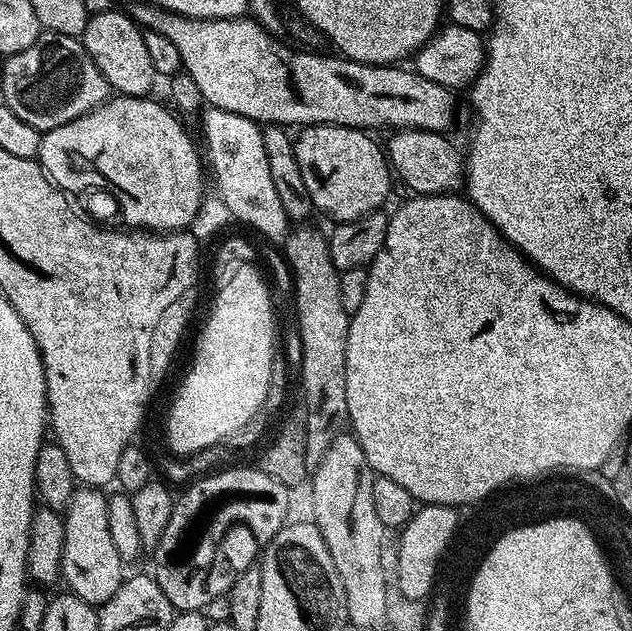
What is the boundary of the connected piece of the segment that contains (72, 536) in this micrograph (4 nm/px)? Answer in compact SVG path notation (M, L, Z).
M82 486L75 489L72 500L67 504L62 523L64 524L64 556L62 557L61 581L67 582L69 593L80 596L95 608L104 605L124 580L124 563L120 552L112 545L108 532L107 495L101 489Z

